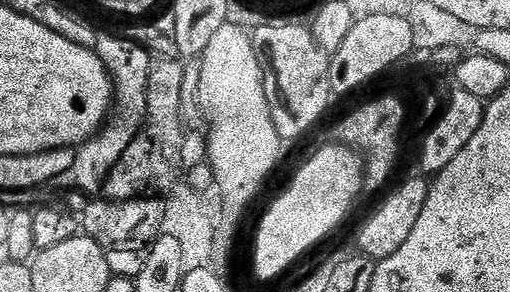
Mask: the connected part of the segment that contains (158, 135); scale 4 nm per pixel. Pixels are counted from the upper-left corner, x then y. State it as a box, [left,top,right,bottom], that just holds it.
[101,60,186,202]

